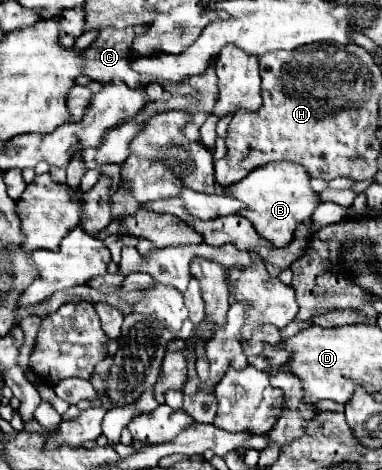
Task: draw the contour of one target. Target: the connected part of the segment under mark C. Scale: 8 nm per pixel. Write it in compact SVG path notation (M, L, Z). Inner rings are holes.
M147 24L139 28L101 28L97 40L85 50L87 52L87 68L85 76L97 82L111 82L111 78L123 80L129 88L141 88L141 74L135 74L133 60L137 58L131 50L133 40L147 32Z

